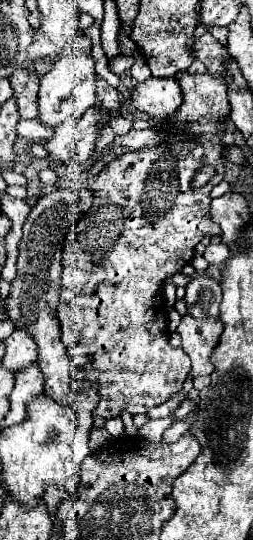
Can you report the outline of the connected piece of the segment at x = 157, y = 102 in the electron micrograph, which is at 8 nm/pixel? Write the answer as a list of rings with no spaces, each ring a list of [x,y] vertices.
[[[151,77],[145,83],[137,83],[133,87],[129,103],[137,111],[143,111],[153,119],[163,121],[173,117],[173,113],[181,107],[181,87],[175,79]]]

